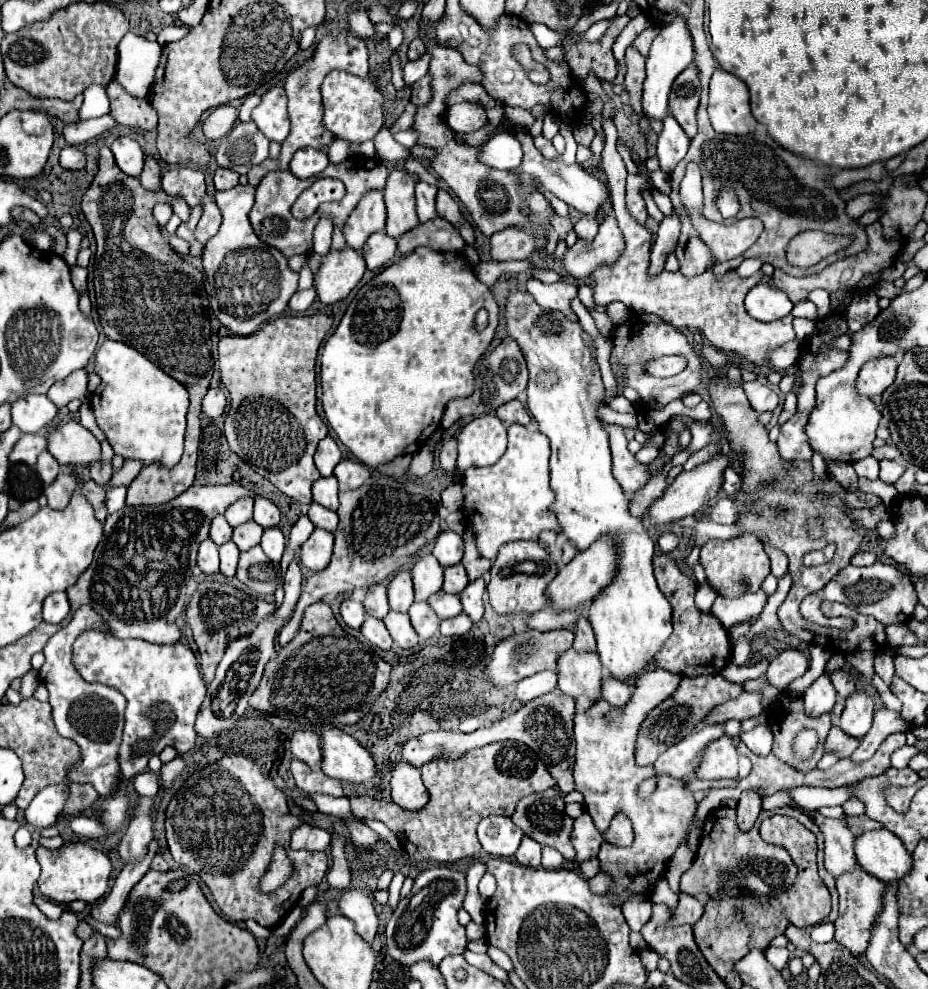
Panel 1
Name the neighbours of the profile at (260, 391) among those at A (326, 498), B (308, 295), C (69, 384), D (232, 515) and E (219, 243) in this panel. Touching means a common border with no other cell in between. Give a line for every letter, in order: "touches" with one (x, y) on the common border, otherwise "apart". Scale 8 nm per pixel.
A: touches (311, 488)
B: touches (299, 312)
C: apart
D: apart
E: touches (259, 329)

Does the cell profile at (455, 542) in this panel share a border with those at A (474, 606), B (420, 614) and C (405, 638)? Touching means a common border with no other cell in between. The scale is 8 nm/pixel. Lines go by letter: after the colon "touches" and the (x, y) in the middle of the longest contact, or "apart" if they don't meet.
A: apart
B: apart
C: apart

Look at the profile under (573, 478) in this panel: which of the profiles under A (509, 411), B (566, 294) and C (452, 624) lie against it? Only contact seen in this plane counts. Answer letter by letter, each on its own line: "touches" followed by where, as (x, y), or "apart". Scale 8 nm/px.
A: touches (528, 412)
B: touches (548, 308)
C: apart

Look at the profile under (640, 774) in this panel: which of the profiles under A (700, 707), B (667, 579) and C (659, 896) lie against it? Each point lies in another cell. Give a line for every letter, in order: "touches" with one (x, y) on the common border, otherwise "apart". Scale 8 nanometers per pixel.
A: touches (642, 723)
B: touches (667, 671)
C: touches (656, 885)

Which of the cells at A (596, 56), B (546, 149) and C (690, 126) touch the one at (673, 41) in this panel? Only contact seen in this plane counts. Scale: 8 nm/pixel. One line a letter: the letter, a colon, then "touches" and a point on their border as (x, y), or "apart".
A: apart
B: apart
C: touches (672, 86)

